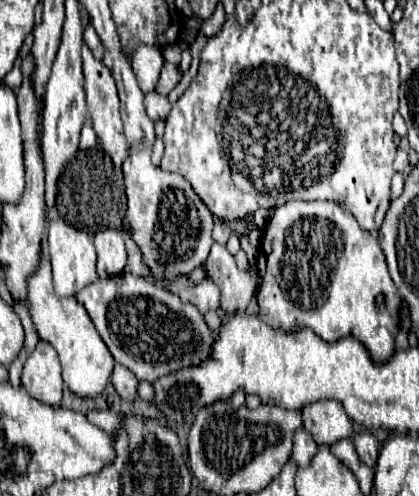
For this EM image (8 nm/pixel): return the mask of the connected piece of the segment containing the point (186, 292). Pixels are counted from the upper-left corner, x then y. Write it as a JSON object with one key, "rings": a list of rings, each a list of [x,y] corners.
{"rings":[[[183,276],[177,282],[165,282],[165,286],[173,294],[177,294],[181,300],[187,300],[187,302],[195,304],[201,312],[209,312],[209,310],[219,308],[219,288],[207,278],[201,284],[191,286],[189,278]]]}

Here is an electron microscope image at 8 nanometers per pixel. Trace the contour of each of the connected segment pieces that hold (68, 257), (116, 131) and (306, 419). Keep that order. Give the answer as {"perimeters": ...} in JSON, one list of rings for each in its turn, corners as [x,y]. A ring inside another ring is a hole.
{"perimeters":[[[[61,218],[51,220],[51,226],[47,228],[47,252],[53,266],[53,286],[57,296],[75,296],[87,284],[93,284],[97,280],[97,270],[95,270],[97,252],[87,232],[69,226]],[[49,232],[51,232],[51,244],[49,244]]],[[[83,44],[81,52],[83,52],[83,74],[85,74],[85,92],[87,92],[87,106],[89,106],[91,124],[97,132],[97,138],[99,138],[103,150],[111,156],[115,168],[119,168],[123,164],[123,160],[127,158],[127,142],[123,136],[123,122],[119,116],[119,98],[117,98],[115,80],[113,80],[109,68],[105,68],[101,60],[93,58],[87,44]]],[[[321,400],[303,408],[303,428],[317,444],[335,444],[355,438],[353,422],[337,400]]]]}

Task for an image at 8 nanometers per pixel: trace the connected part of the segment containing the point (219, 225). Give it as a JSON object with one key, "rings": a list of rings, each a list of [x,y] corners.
{"rings":[[[215,220],[215,228],[213,228],[213,240],[215,242],[225,244],[231,234],[233,234],[233,228],[227,220]]]}

